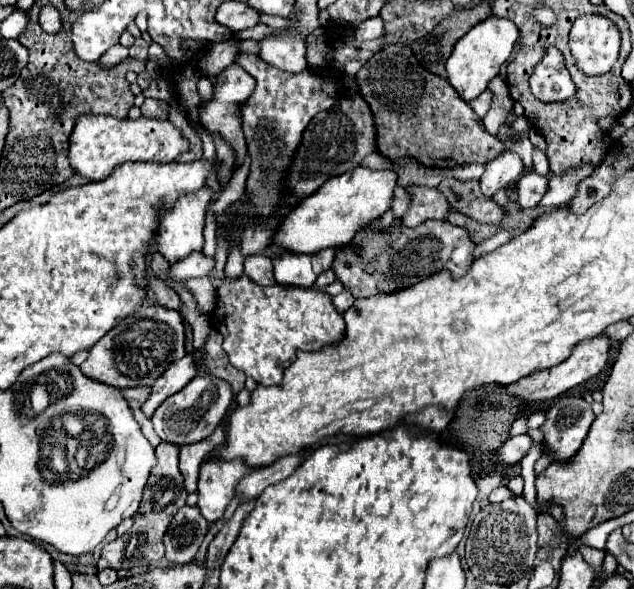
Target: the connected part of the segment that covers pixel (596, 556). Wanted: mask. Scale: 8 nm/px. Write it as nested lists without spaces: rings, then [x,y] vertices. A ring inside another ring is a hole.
[[[581,546],[579,552],[581,552],[581,556],[583,556],[583,560],[585,560],[587,564],[591,564],[593,568],[597,568],[597,572],[601,570],[601,566],[603,566],[603,558],[605,558],[605,552],[603,552],[603,550],[595,550],[595,548]]]

